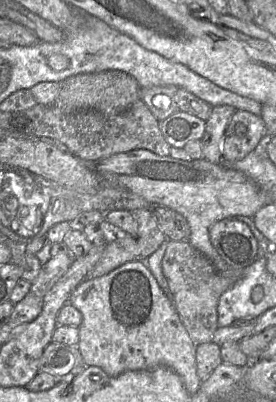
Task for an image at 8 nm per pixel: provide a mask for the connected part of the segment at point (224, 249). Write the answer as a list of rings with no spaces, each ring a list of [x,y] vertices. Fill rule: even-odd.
[[[236,217],[216,221],[209,230],[210,242],[228,267],[246,269],[259,257],[259,243],[249,226]]]

